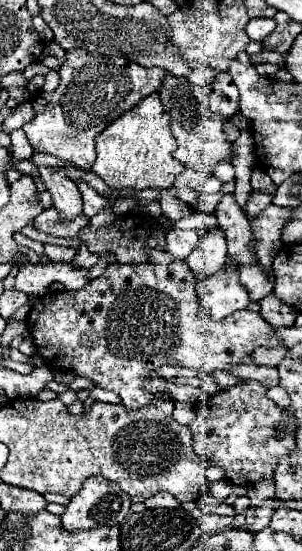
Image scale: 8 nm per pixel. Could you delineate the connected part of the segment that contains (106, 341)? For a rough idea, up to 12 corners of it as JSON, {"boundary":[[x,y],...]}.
{"boundary":[[187,263],[107,265],[27,315],[53,369],[127,409],[159,365],[227,371],[273,347],[247,309],[199,313]]}

